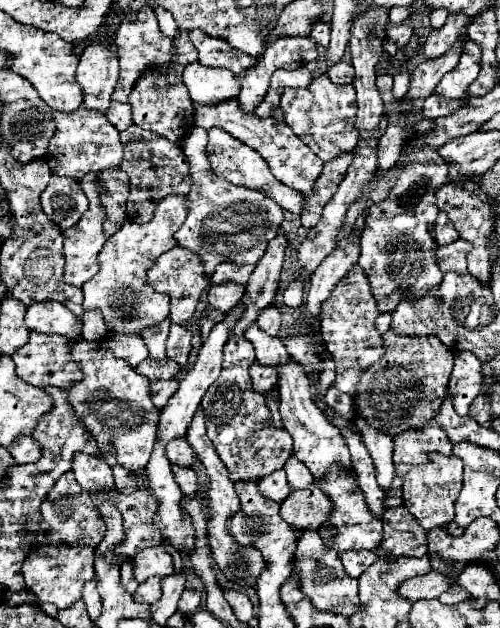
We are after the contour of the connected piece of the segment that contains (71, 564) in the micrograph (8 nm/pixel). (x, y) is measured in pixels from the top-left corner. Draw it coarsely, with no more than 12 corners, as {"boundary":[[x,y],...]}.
{"boundary":[[38,545],[22,565],[40,603],[68,609],[94,579],[92,547]]}

